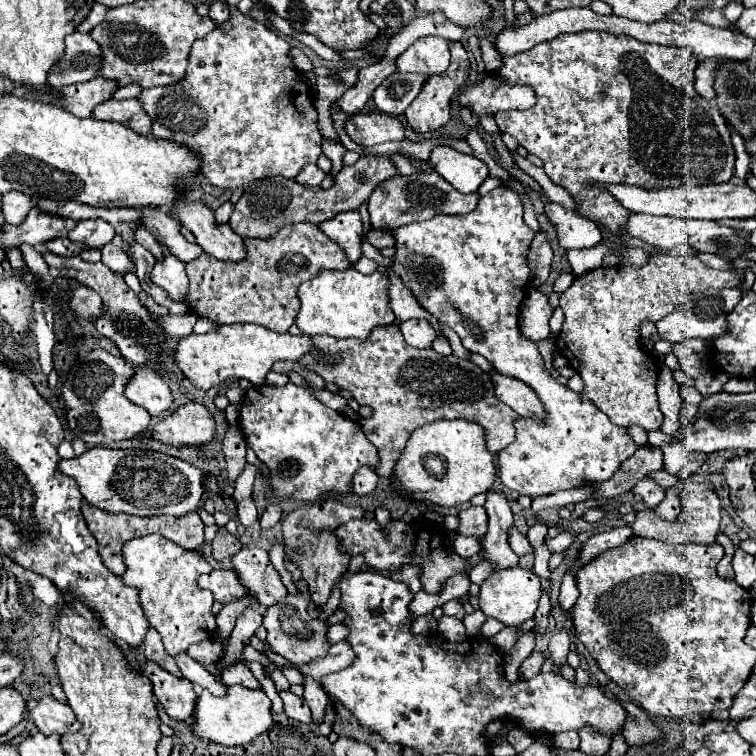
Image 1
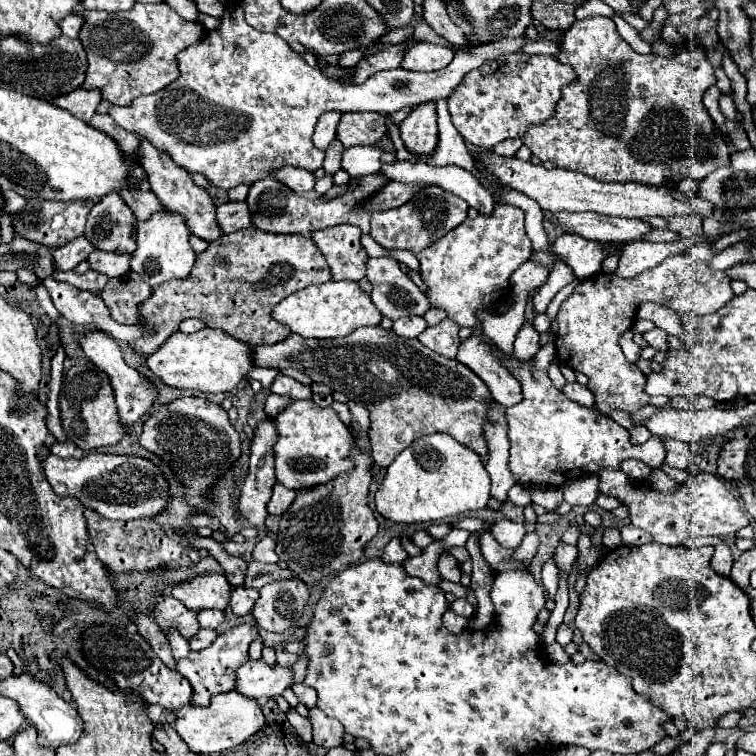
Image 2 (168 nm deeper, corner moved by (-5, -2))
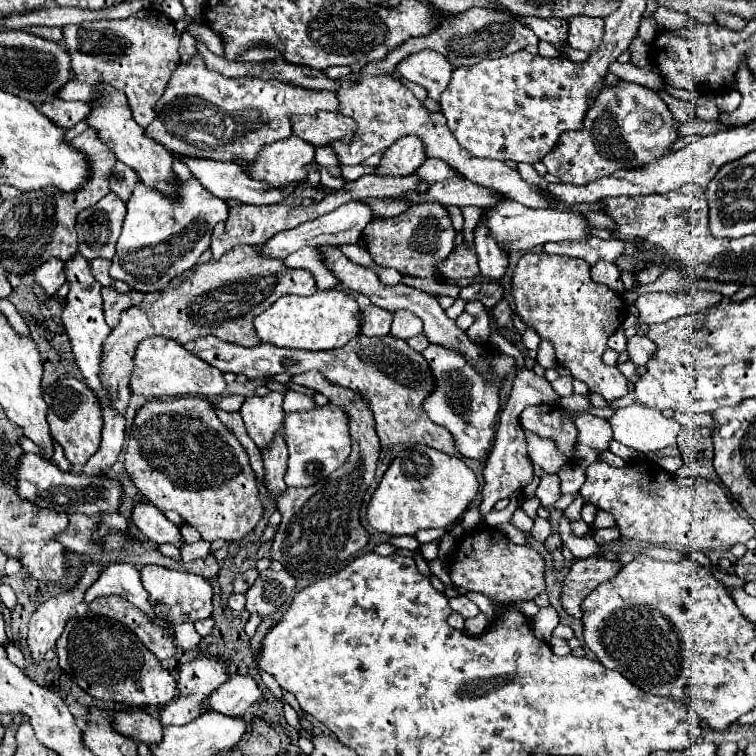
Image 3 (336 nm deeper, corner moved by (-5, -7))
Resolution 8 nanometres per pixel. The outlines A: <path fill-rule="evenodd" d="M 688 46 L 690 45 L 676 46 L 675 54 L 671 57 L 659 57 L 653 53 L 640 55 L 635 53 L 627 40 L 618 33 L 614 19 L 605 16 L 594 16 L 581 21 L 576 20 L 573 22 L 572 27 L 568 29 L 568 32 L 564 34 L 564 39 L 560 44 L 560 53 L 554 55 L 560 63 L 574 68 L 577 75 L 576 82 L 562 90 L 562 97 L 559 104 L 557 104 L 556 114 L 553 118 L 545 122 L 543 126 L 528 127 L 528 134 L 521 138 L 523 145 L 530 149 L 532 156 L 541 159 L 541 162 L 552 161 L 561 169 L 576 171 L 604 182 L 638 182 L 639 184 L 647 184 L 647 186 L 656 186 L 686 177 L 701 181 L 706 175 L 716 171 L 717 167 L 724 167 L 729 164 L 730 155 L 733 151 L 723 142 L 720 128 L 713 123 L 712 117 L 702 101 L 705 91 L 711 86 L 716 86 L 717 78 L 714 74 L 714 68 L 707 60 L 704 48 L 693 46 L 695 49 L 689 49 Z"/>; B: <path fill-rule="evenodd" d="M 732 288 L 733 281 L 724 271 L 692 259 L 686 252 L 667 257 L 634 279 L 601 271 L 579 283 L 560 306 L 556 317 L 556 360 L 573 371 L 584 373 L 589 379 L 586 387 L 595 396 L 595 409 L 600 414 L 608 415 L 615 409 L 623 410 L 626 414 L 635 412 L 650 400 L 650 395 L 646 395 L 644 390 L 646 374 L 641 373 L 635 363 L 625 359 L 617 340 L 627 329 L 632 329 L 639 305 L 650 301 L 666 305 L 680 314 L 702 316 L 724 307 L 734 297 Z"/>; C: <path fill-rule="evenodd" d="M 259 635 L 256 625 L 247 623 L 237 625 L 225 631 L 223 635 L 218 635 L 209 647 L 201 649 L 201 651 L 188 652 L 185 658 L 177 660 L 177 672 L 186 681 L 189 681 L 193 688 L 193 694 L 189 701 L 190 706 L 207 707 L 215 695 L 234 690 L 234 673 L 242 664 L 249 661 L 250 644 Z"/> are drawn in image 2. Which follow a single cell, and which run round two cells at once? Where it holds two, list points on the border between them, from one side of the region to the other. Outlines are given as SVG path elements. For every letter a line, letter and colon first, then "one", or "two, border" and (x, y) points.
A: one
B: one
C: one

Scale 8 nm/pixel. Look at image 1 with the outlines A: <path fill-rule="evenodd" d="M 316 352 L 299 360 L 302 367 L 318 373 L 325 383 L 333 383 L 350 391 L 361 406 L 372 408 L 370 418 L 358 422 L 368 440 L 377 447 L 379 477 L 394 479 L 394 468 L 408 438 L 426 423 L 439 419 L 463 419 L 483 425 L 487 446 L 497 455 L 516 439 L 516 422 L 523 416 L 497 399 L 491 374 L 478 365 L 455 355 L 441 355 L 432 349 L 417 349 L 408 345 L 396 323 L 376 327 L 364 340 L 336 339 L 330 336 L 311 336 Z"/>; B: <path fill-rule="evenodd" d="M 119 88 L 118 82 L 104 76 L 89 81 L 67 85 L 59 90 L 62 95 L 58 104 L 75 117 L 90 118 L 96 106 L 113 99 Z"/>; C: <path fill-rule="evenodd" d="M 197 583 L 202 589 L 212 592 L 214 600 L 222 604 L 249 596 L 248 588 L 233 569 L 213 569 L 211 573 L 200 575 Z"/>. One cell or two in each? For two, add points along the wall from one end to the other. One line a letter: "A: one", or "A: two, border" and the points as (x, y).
A: one
B: one
C: one

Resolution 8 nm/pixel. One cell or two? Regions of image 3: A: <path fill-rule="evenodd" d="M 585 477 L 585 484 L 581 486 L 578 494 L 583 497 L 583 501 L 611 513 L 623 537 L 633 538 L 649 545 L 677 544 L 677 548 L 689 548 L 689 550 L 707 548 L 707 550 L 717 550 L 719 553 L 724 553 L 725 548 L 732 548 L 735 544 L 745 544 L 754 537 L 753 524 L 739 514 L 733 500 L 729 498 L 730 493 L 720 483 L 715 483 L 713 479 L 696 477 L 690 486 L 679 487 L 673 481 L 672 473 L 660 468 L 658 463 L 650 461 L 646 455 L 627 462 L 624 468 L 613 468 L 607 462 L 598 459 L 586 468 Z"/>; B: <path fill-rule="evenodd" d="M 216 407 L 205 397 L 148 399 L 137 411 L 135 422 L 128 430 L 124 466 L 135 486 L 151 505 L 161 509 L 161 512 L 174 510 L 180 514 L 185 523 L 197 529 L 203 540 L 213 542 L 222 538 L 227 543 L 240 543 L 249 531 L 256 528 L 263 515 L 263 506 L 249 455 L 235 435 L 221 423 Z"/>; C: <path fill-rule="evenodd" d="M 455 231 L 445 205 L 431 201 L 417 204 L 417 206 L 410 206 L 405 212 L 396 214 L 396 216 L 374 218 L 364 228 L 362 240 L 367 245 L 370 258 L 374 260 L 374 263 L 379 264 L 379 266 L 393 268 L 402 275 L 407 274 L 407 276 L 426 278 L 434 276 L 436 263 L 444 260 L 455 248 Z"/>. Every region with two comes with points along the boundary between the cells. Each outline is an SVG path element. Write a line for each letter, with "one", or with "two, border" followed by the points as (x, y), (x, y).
A: one
B: one
C: one

